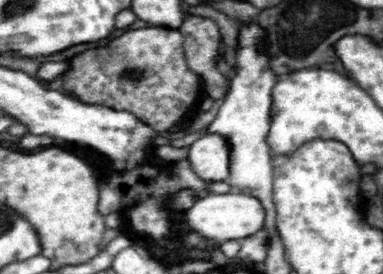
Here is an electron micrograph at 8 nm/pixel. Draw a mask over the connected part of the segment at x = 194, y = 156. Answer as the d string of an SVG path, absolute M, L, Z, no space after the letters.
M204 134L188 148L192 170L206 182L222 182L228 178L228 148L220 136Z

